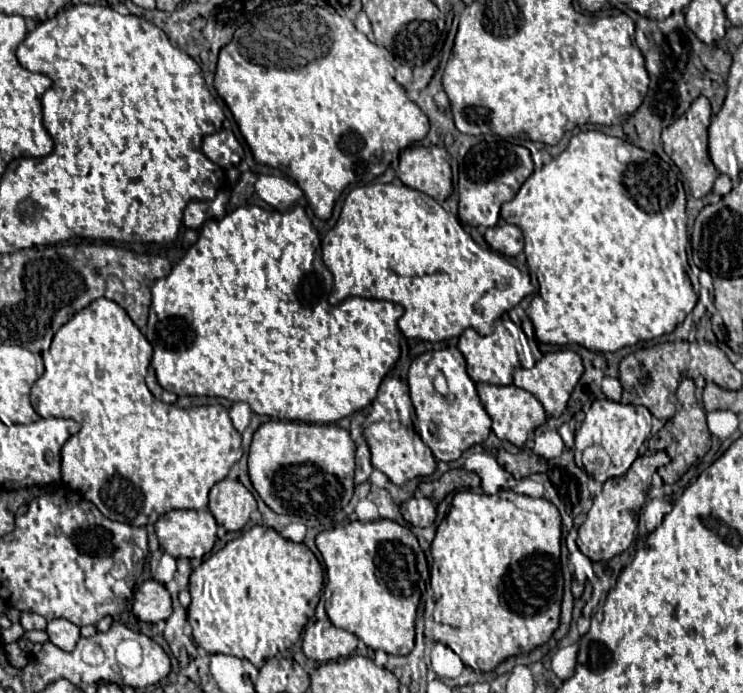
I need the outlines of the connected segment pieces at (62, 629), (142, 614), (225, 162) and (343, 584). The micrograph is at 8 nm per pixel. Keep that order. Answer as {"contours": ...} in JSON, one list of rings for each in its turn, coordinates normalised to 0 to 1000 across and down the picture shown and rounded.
{"contours":[[[[71,893],[63,899],[63,916],[71,931],[77,931],[85,939],[98,939],[106,925],[106,905],[98,902],[90,893]]],[[[206,835],[195,838],[182,853],[179,864],[179,887],[195,899],[211,899],[222,896],[230,887],[230,861],[219,841],[211,841]]],[[[304,186],[277,196],[272,203],[271,216],[277,227],[301,244],[320,240],[328,222],[316,195]]],[[[526,749],[507,752],[472,752],[462,760],[432,766],[424,778],[427,792],[432,795],[440,844],[435,853],[437,882],[451,905],[472,911],[494,934],[515,937],[526,945],[548,945],[559,931],[559,887],[564,876],[564,850],[561,850],[561,804],[567,789],[561,775],[548,758],[537,758]]]]}

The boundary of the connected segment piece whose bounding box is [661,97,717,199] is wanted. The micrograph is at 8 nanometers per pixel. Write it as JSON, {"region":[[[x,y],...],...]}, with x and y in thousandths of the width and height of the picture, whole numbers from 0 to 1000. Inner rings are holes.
{"region":[[[941,140],[933,146],[933,152],[927,154],[927,160],[922,166],[917,166],[906,180],[900,180],[892,192],[890,192],[890,203],[895,212],[895,221],[906,229],[906,235],[917,244],[917,250],[922,253],[922,258],[930,267],[930,278],[933,284],[946,284],[957,276],[960,261],[965,258],[965,247],[962,238],[954,229],[952,221],[952,183],[954,183],[954,172],[957,172],[957,152],[952,146],[952,140]]]}

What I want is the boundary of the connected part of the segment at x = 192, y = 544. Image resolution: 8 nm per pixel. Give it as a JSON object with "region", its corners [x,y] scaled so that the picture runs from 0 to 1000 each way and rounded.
{"region":[[[227,737],[209,755],[209,769],[214,775],[217,792],[233,804],[273,807],[292,781],[292,755],[281,737]]]}

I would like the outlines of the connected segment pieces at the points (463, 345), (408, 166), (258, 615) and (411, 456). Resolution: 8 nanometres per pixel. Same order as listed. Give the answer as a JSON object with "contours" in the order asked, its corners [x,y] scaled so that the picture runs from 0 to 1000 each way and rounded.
{"contours":[[[[685,457],[666,463],[661,483],[645,483],[639,475],[626,475],[618,486],[618,506],[629,521],[629,538],[639,553],[664,553],[664,556],[688,556],[690,535],[697,530],[715,532],[728,518],[729,509],[721,488],[712,488],[700,470]]],[[[548,212],[537,227],[537,258],[561,276],[575,278],[588,293],[596,293],[607,276],[607,241],[596,229],[585,229],[575,212]]],[[[351,758],[338,760],[330,772],[308,781],[297,795],[273,810],[257,830],[254,853],[260,853],[260,864],[252,882],[252,896],[262,911],[262,931],[273,934],[281,945],[303,942],[351,962],[357,951],[392,934],[405,919],[408,905],[429,870],[435,835],[435,818],[410,784],[386,781],[370,763]]],[[[521,541],[507,564],[505,579],[499,582],[497,599],[489,608],[491,633],[499,648],[499,668],[505,677],[518,683],[526,697],[545,700],[548,694],[569,685],[580,685],[585,680],[585,659],[580,648],[567,636],[561,622],[556,619],[556,584],[550,576],[550,558],[537,544]]]]}

